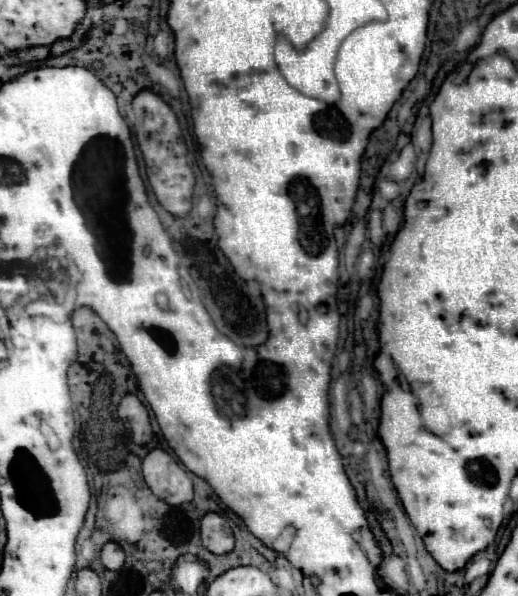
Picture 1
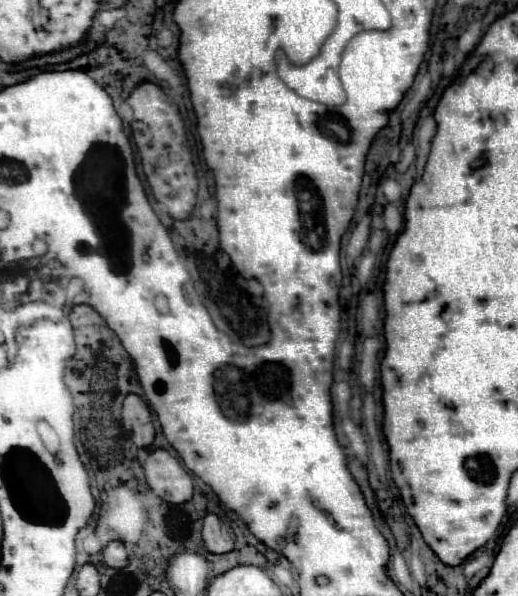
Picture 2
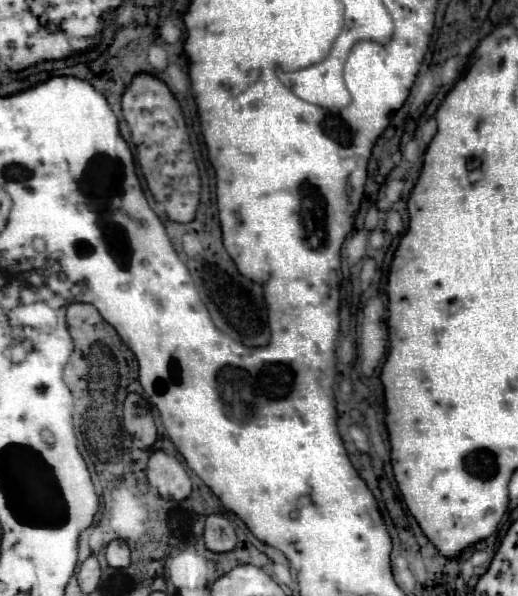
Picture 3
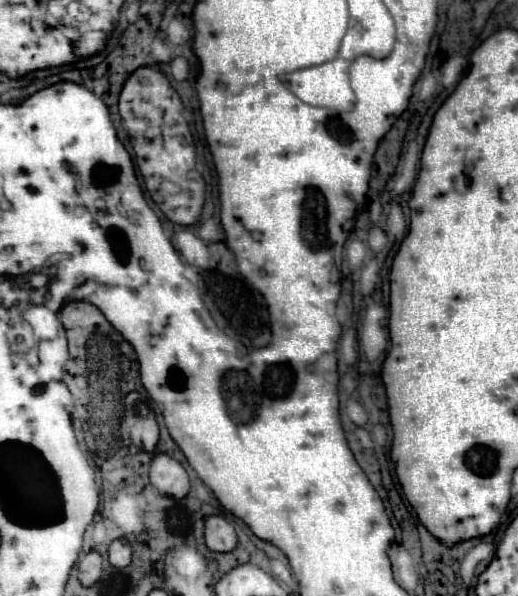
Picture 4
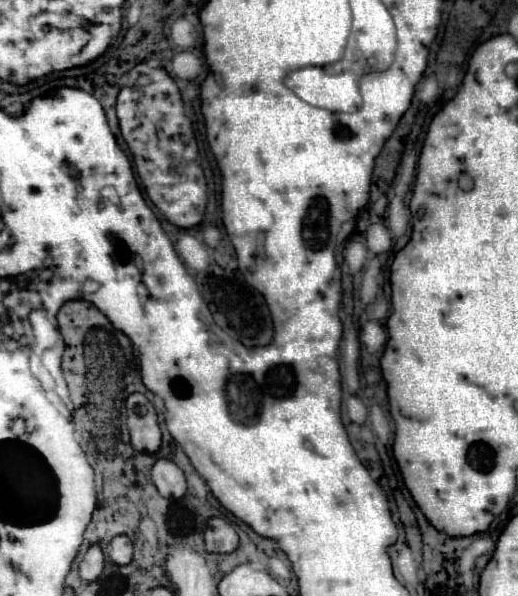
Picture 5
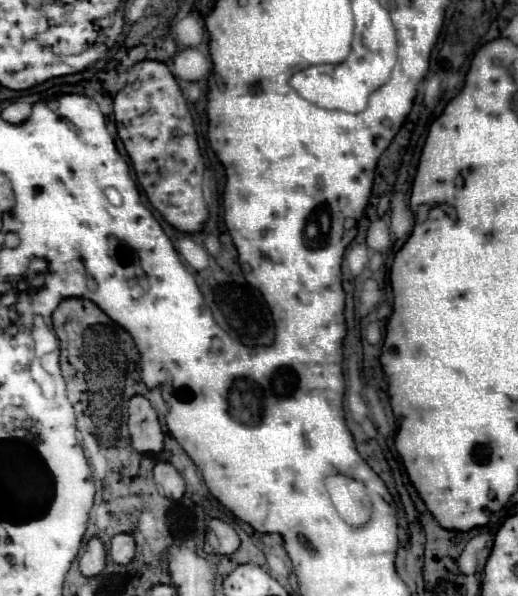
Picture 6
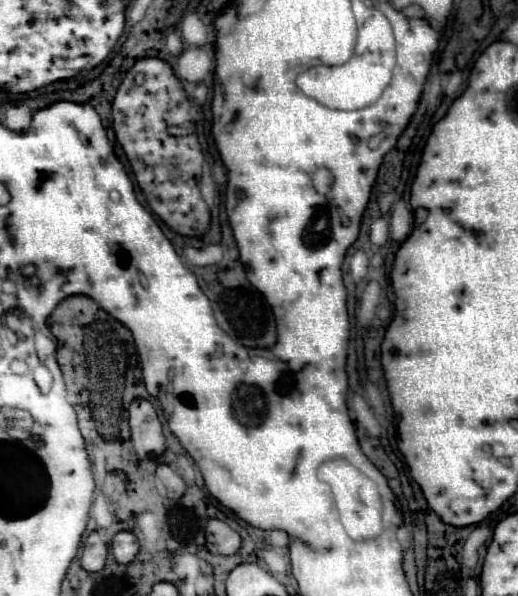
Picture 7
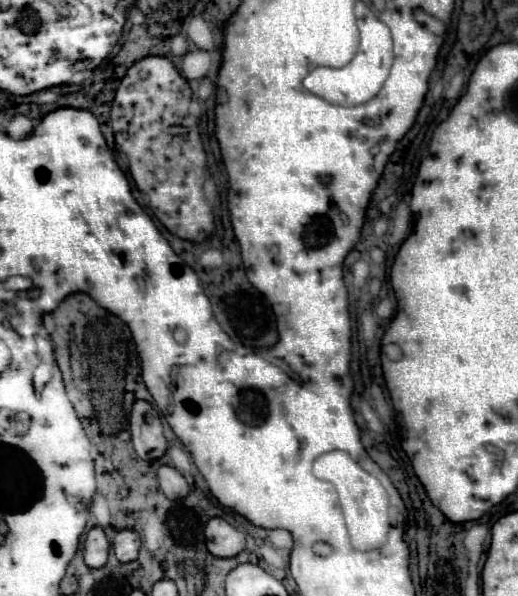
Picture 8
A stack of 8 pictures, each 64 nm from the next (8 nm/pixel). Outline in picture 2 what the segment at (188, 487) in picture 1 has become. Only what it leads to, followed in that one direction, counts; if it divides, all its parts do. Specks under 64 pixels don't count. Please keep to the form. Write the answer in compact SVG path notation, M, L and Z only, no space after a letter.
M154 450L144 462L148 486L164 502L182 504L192 498L192 478L166 450Z

